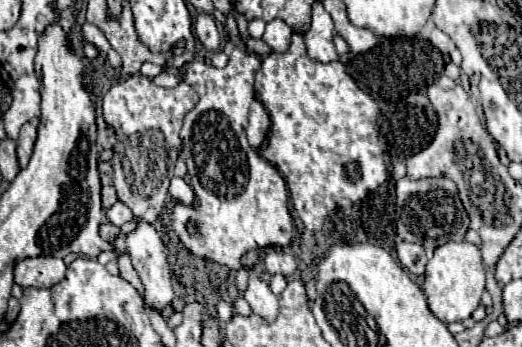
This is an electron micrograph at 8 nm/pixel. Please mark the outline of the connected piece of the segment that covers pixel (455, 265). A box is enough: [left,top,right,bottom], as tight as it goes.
[422,240,484,324]

